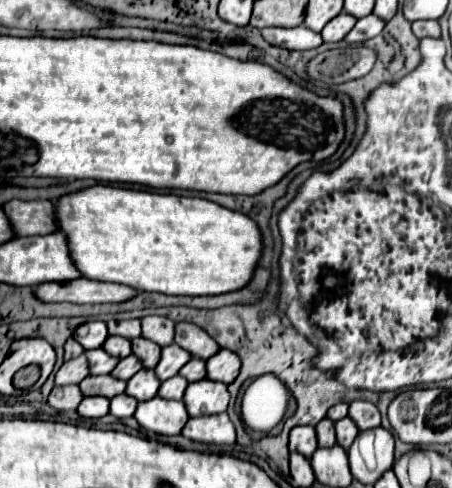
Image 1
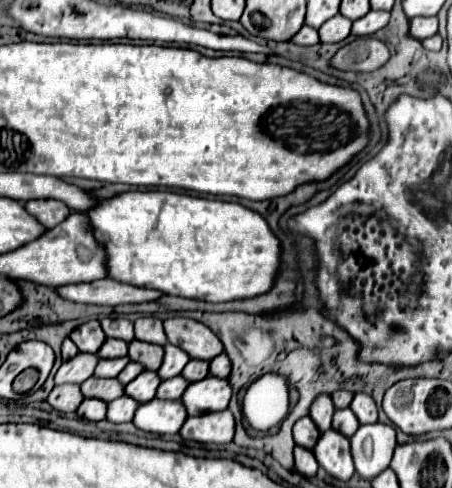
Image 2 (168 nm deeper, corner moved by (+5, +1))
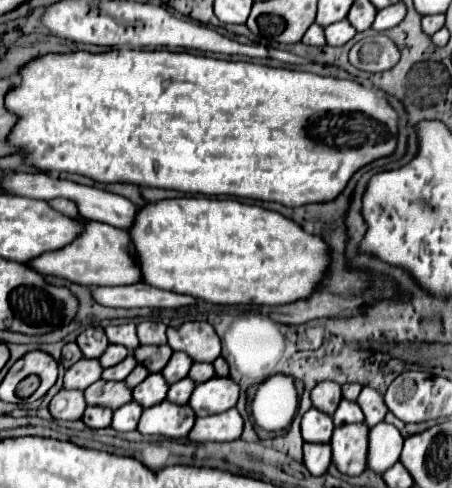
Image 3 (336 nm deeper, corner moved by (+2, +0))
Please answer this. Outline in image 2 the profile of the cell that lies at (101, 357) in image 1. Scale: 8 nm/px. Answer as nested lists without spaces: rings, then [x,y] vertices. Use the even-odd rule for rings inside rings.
[[[121,357],[121,359],[101,359],[97,369],[95,369],[95,377],[117,377],[125,365],[129,363],[129,357]]]

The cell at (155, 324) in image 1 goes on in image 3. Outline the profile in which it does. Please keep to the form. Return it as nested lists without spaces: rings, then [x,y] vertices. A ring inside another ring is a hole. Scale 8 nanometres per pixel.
[[[144,320],[138,324],[140,344],[166,344],[166,324],[156,320]]]

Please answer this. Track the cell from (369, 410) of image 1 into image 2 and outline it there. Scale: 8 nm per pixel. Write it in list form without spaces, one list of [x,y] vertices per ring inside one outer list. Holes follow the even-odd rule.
[[[355,393],[355,397],[353,397],[353,401],[351,401],[349,407],[353,409],[353,413],[357,415],[357,419],[359,419],[361,425],[377,421],[377,405],[375,405],[375,401],[373,401],[371,395],[367,395],[367,393]]]

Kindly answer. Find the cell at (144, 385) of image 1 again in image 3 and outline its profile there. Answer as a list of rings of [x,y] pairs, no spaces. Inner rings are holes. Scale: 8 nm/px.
[[[148,374],[148,378],[132,390],[134,400],[144,408],[160,404],[166,398],[166,392],[168,392],[168,382],[164,380],[162,374]]]

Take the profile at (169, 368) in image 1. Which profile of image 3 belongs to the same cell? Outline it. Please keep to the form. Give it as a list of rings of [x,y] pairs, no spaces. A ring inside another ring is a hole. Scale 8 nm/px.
[[[174,352],[172,358],[170,358],[170,362],[166,364],[166,368],[162,370],[162,376],[166,378],[168,384],[174,384],[174,382],[178,382],[178,380],[182,380],[182,378],[188,376],[190,366],[192,366],[192,358],[188,354]]]

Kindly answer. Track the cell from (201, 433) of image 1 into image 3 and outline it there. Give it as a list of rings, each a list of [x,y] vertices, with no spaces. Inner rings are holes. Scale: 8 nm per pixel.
[[[236,408],[214,416],[197,417],[188,438],[192,442],[232,442],[242,434],[244,420]]]

